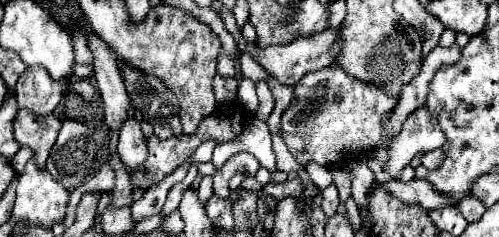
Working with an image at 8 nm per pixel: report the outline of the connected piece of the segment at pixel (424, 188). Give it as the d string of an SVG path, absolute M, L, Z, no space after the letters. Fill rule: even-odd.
M413 178L411 182L401 182L401 180L391 180L385 183L373 183L371 192L381 184L385 186L393 196L397 196L405 204L419 204L425 210L439 210L443 206L451 206L451 196L437 196L437 190L431 188L431 182Z

